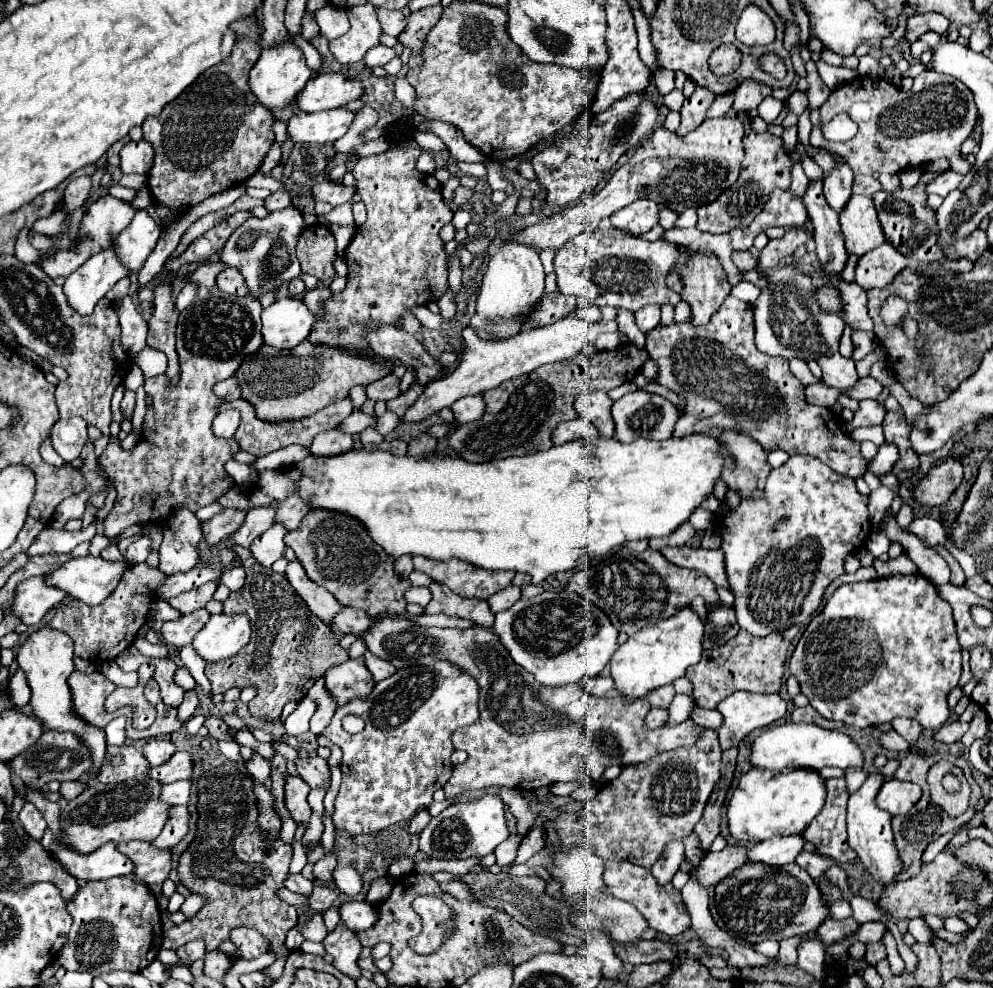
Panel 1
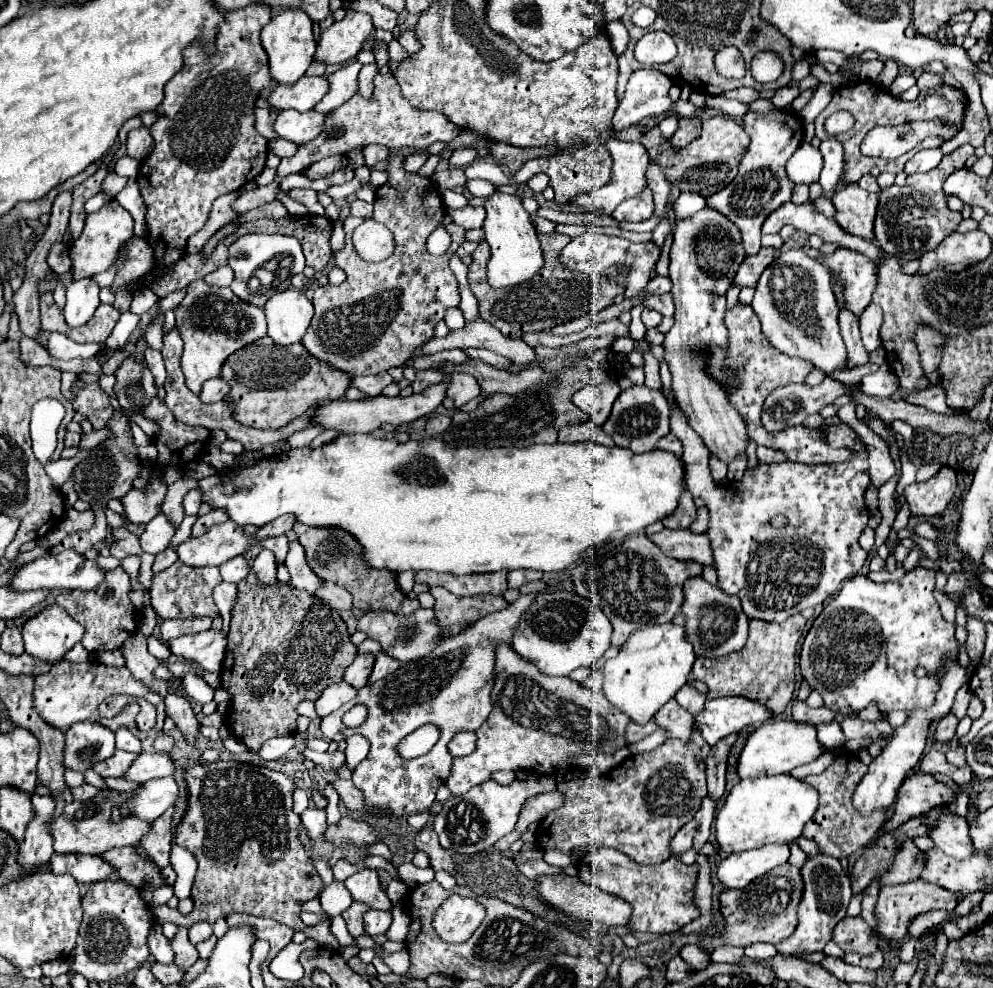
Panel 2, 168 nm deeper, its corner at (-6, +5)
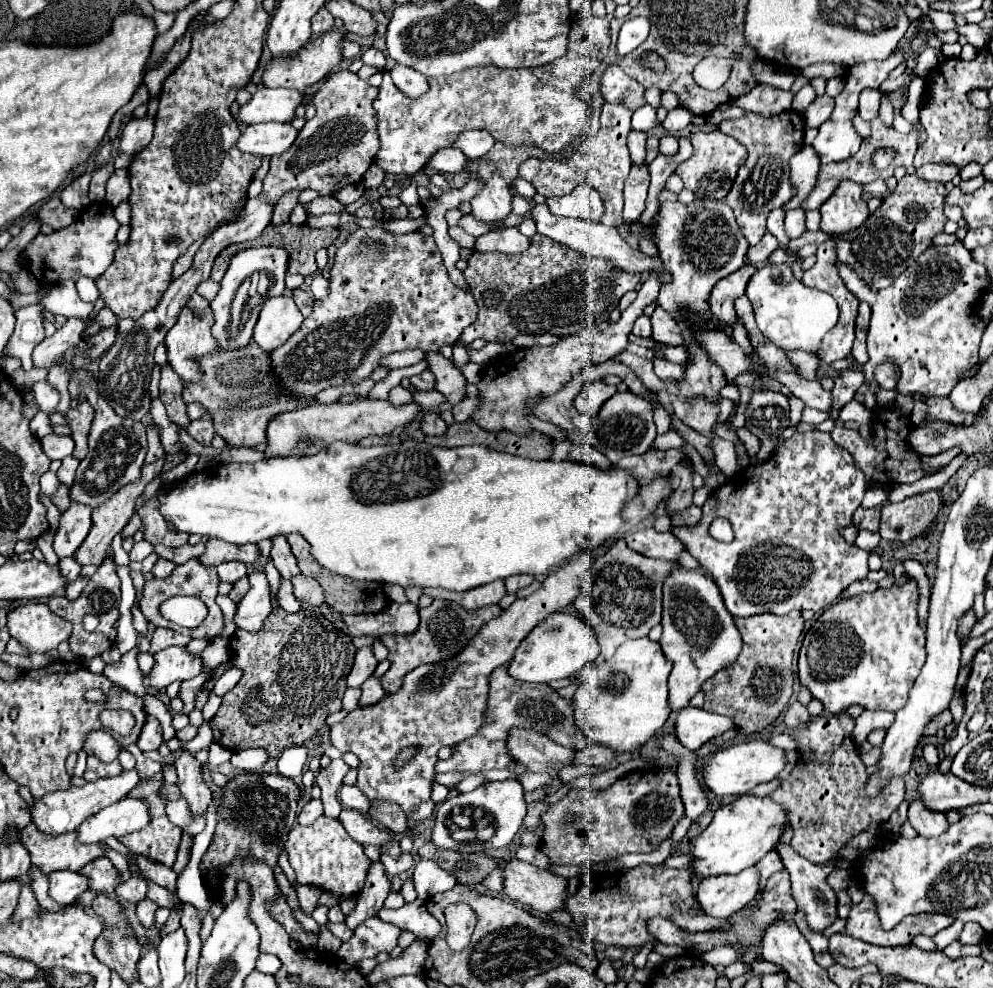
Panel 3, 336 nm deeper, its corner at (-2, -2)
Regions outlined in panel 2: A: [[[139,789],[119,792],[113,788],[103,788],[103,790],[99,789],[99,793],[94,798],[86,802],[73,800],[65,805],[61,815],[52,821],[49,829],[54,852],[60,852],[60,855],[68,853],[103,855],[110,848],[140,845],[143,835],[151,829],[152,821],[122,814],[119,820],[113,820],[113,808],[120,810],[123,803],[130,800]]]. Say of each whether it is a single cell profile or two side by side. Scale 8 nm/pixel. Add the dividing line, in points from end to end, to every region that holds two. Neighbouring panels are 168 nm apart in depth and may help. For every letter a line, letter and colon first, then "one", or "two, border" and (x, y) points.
A: one

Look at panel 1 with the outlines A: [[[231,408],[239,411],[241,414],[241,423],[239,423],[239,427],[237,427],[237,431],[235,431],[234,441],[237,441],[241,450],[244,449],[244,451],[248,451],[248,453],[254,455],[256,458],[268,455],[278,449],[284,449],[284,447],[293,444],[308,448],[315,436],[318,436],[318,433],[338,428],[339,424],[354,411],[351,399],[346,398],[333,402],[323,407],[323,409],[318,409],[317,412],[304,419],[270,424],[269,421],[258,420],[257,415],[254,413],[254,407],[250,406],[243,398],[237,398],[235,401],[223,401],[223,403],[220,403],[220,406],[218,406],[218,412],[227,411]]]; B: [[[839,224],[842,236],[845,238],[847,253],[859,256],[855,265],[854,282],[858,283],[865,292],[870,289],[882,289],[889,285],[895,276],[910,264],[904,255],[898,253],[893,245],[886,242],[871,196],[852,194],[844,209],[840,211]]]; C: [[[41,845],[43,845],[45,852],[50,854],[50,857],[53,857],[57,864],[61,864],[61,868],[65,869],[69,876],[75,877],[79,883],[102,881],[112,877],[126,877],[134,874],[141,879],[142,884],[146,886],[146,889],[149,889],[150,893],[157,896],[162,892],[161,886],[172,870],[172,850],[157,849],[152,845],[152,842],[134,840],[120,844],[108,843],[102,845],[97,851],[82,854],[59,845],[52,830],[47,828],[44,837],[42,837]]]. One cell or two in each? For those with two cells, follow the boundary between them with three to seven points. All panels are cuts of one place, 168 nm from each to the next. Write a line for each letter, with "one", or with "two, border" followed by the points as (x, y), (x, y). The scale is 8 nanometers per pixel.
A: one
B: two, border (886, 242), (872, 249), (859, 256)
C: two, border (116, 844), (116, 848), (128, 858), (133, 866), (134, 873)

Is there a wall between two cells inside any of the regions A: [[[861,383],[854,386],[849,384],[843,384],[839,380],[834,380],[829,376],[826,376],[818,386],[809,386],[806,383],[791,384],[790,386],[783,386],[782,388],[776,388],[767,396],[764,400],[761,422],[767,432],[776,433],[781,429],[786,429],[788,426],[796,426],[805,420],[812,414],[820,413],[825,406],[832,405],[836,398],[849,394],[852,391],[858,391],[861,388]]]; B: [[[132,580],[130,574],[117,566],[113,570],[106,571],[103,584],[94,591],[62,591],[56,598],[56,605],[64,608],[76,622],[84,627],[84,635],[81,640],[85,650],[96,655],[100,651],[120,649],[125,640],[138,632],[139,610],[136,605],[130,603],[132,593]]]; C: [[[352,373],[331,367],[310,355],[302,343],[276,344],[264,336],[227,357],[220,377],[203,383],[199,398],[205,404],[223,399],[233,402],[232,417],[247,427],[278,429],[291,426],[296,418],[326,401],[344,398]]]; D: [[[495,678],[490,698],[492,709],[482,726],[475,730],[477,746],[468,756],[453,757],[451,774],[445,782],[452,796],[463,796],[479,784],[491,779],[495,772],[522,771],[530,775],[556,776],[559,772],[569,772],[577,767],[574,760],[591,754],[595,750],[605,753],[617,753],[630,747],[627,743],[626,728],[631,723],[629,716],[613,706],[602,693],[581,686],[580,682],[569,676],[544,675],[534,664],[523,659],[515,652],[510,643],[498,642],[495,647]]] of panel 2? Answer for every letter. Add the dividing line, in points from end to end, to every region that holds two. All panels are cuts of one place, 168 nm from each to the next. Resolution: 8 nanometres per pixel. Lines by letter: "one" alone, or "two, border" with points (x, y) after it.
A: one
B: one
C: two, border (219, 377), (229, 385), (226, 398)
D: one

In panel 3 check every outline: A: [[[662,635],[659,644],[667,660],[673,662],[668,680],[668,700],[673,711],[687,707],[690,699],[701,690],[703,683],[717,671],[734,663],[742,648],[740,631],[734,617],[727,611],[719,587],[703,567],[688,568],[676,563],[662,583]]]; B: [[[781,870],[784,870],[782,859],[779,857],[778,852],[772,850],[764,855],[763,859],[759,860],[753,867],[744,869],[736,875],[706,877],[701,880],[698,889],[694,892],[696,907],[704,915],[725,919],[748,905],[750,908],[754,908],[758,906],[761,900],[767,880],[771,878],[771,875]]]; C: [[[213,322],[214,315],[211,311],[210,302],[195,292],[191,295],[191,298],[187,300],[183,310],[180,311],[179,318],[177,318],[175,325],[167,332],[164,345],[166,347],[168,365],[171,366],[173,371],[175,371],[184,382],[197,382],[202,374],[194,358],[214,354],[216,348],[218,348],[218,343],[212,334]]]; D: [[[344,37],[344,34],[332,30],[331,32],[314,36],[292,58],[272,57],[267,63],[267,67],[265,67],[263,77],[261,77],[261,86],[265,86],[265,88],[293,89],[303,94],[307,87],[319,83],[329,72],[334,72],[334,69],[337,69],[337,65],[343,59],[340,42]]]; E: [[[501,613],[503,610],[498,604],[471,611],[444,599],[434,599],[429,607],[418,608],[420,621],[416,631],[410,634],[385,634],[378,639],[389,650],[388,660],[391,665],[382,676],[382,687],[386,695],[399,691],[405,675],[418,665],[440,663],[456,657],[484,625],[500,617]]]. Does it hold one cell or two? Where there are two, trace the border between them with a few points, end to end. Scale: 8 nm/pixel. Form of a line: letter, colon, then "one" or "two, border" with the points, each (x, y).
A: one
B: two, border (754, 865), (758, 872), (758, 888), (749, 904)
C: one
D: one
E: one

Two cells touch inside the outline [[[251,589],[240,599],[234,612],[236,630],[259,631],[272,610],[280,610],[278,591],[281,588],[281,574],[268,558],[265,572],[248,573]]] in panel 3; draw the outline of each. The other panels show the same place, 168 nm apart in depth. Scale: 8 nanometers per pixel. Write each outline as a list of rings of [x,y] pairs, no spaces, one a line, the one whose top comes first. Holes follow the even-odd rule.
[[[270,557],[266,563],[265,575],[267,582],[269,583],[272,610],[280,610],[281,605],[278,601],[278,591],[281,588],[282,577],[281,574],[279,574],[279,571],[277,571],[275,565],[273,565]]]
[[[255,571],[248,576],[251,589],[238,601],[233,622],[236,630],[256,632],[272,611],[270,588],[265,572]]]

